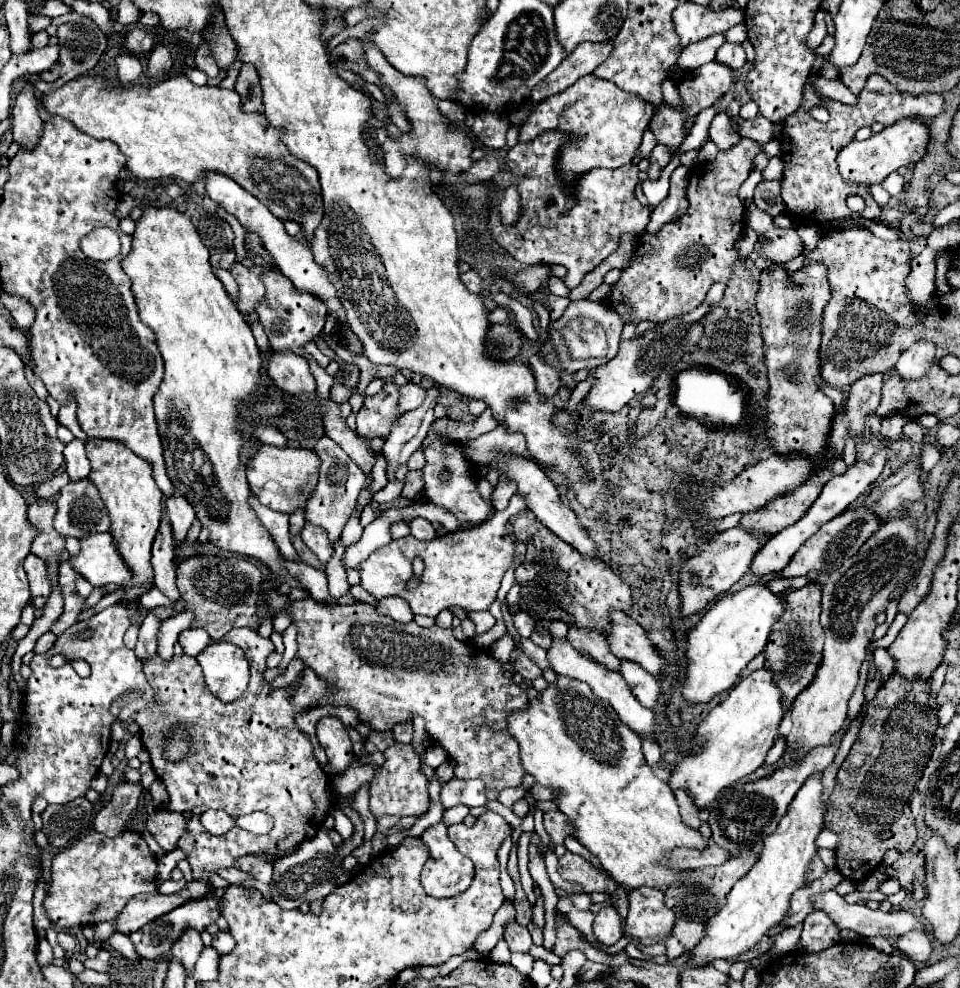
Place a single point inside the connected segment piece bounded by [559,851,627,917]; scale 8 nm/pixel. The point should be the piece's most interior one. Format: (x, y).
(573, 868)

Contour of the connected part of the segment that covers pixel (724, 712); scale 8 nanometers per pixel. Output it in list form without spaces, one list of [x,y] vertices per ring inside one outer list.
[[[763,667],[741,679],[741,683],[731,689],[727,699],[711,709],[701,721],[695,735],[695,743],[701,743],[701,749],[691,751],[691,755],[683,757],[683,761],[671,771],[671,789],[681,787],[693,793],[695,805],[705,807],[719,795],[721,789],[759,769],[779,737],[779,725],[785,717],[783,703],[783,693],[775,683],[773,669]]]

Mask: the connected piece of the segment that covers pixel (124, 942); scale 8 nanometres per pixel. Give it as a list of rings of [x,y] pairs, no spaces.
[[[113,933],[111,939],[109,939],[109,945],[111,945],[115,951],[119,951],[123,957],[133,959],[133,961],[141,961],[141,955],[137,953],[137,949],[133,947],[133,941],[131,941],[127,935]]]

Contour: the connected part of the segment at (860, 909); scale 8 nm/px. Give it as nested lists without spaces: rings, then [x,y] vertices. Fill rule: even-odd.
[[[827,891],[825,895],[817,895],[815,901],[815,909],[821,909],[825,911],[835,923],[839,929],[851,929],[855,933],[859,933],[861,937],[887,937],[887,939],[895,939],[899,935],[905,935],[909,931],[921,931],[925,933],[925,925],[919,921],[919,917],[915,917],[913,913],[909,911],[903,911],[903,909],[897,909],[897,911],[889,911],[889,913],[883,913],[881,909],[873,911],[869,909],[867,905],[863,903],[855,903],[855,905],[849,905],[843,901],[841,895],[837,895],[835,891]]]

